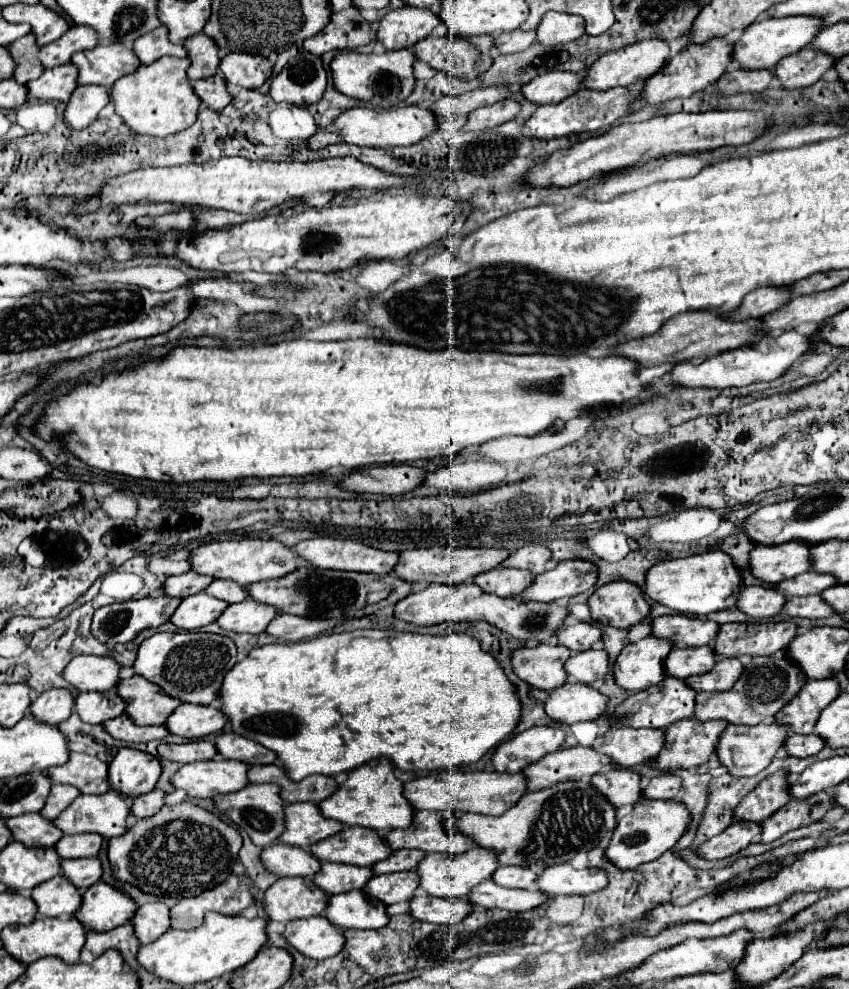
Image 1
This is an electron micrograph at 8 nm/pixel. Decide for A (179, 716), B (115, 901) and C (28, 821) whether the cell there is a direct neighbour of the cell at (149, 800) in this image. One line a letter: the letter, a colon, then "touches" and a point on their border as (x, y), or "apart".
A: apart
B: apart
C: apart

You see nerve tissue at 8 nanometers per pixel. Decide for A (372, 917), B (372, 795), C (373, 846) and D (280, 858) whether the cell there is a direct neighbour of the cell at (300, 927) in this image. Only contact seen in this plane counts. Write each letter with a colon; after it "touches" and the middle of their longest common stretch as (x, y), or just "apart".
A: touches (333, 924)
B: apart
C: apart
D: apart

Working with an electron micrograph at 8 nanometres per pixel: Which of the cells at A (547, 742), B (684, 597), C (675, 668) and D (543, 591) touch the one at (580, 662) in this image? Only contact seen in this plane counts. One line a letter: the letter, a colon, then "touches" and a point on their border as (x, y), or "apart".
A: apart
B: apart
C: apart
D: apart

